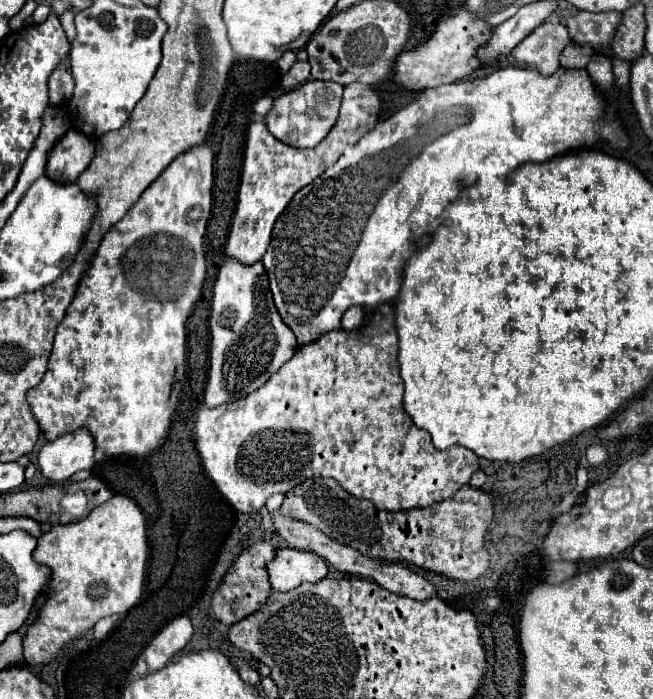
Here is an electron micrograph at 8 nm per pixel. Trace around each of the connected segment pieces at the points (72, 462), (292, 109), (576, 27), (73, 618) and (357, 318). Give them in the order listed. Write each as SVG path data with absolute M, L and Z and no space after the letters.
M75 429L39 449L39 467L51 481L65 481L81 469L95 465L95 441L87 429Z
M305 81L303 85L279 95L273 101L273 109L265 115L265 125L273 137L283 141L285 145L307 149L315 147L335 125L339 105L341 105L343 87L333 81Z
M581 11L567 21L567 29L569 29L569 35L573 41L591 45L597 51L601 51L603 55L611 57L607 45L613 39L619 21L621 21L621 13L617 13L617 11L609 11L609 13Z
M117 495L95 507L85 519L55 525L39 537L33 555L51 567L51 599L41 607L35 625L23 639L27 663L49 663L57 653L107 615L125 615L145 593L147 577L147 521L137 503Z
M353 307L353 309L345 311L345 317L343 317L341 323L343 323L345 331L351 331L351 329L359 327L361 321L363 321L363 309L361 307Z

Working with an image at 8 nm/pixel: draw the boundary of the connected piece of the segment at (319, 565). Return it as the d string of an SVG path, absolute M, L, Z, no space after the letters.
M277 549L273 561L267 565L269 583L273 591L289 591L299 587L303 581L317 583L329 573L327 563L311 551Z

